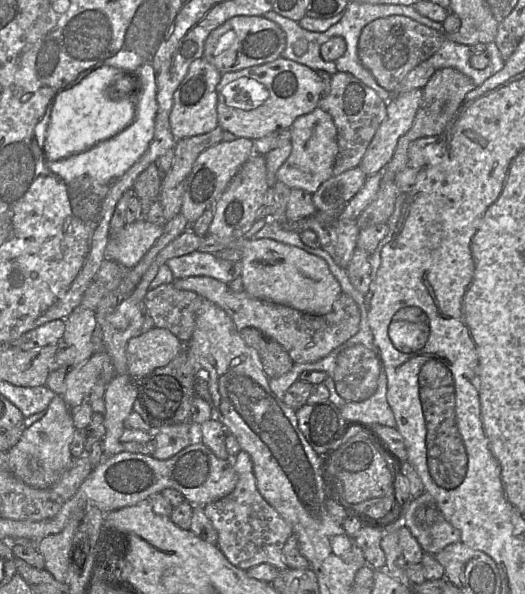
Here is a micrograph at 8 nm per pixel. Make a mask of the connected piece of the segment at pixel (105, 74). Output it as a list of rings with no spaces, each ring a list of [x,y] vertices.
[[[101,67],[101,68],[94,70],[90,74],[88,74],[83,80],[81,80],[78,84],[74,85],[73,87],[59,91],[57,93],[57,95],[55,96],[55,98],[53,100],[49,125],[48,125],[47,132],[46,132],[45,142],[44,142],[44,145],[42,148],[43,154],[44,154],[47,161],[59,161],[59,160],[65,159],[65,158],[67,158],[75,153],[83,152],[83,151],[95,146],[96,144],[98,144],[102,141],[105,141],[107,139],[110,139],[110,138],[116,136],[117,134],[119,134],[121,131],[123,131],[125,128],[127,128],[132,123],[132,121],[134,120],[135,115],[136,115],[137,86],[136,86],[136,91],[134,92],[134,94],[128,95],[122,99],[111,100],[107,96],[107,88],[116,79],[119,78],[119,73],[128,73],[128,72],[123,72],[119,69],[114,68],[114,67]]]

